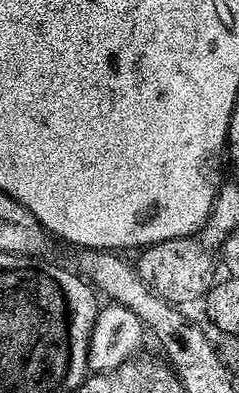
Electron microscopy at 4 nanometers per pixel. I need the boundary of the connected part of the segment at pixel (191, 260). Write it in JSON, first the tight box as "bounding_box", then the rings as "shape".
{"bounding_box":[135,238,217,308],"shape":[[[194,238],[176,239],[145,249],[135,265],[142,283],[152,293],[176,307],[187,308],[198,301],[201,303],[215,287],[217,276],[213,258],[197,242]]]}

